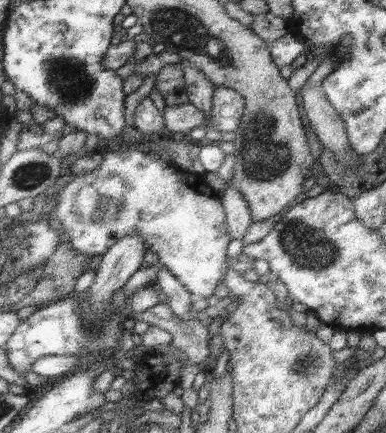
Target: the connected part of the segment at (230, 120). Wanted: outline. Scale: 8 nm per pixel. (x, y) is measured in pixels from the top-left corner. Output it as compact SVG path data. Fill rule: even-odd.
M216 86L212 93L210 129L216 131L238 131L244 113L245 100L232 88Z

